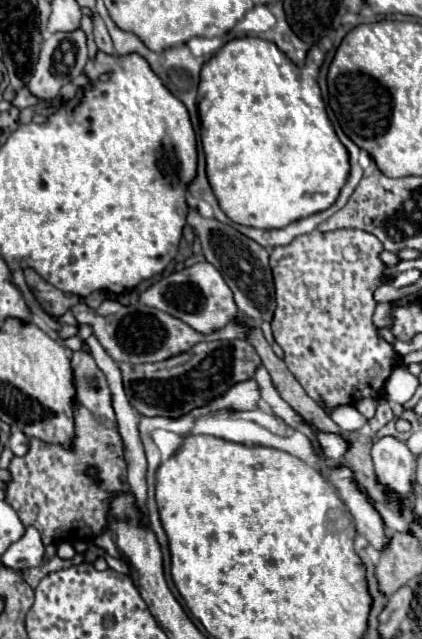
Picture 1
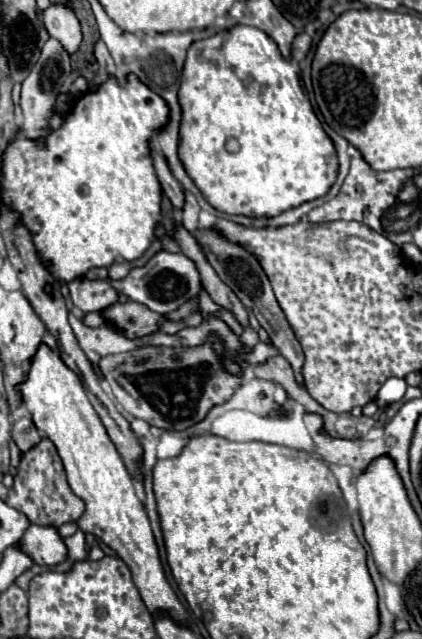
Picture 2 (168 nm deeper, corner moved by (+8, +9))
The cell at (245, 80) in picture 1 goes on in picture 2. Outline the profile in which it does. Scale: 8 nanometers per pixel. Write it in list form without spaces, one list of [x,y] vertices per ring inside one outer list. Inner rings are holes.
[[[236,24],[212,38],[194,42],[184,62],[180,108],[180,160],[184,160],[188,176],[192,176],[204,198],[224,214],[272,218],[284,210],[322,198],[336,180],[338,156],[312,110],[300,66],[284,60],[276,42],[260,28]],[[228,138],[240,142],[238,152],[226,152],[224,144]]]

